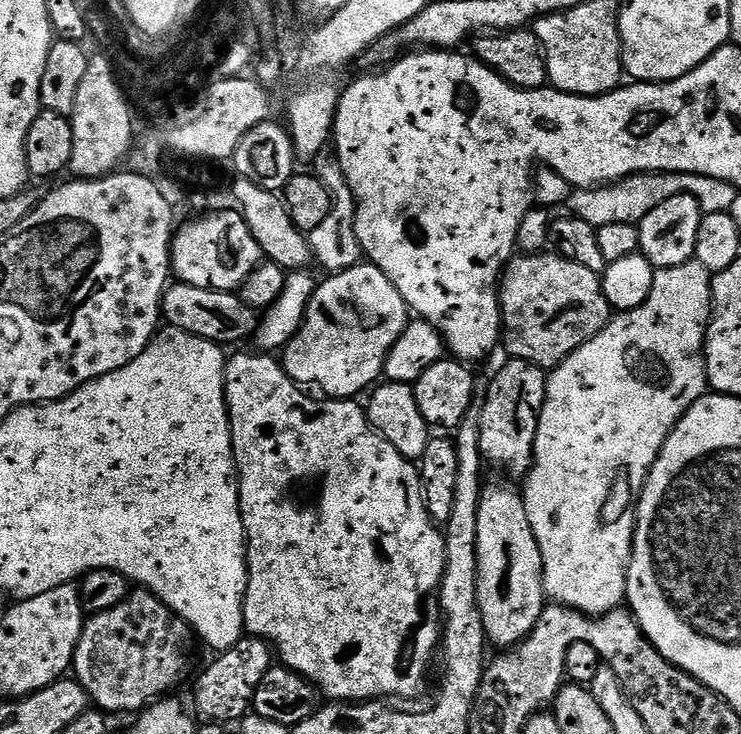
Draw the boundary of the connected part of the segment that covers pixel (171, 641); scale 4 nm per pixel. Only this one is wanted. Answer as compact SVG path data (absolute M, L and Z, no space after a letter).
M147 590L129 591L128 597L118 606L89 615L84 622L82 638L72 659L71 671L86 690L89 701L105 714L112 712L139 713L153 702L167 697L188 672L188 647L194 633L180 616L176 616L158 597Z

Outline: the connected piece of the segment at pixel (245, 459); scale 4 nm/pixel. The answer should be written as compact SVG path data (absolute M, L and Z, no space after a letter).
M259 351L240 352L236 357L229 359L224 365L224 401L228 407L228 421L232 427L232 452L236 456L236 474L240 481L240 513L244 519L244 535L248 538L248 593L244 596L244 626L253 637L267 640L274 649L279 663L285 668L292 668L299 676L304 676L311 684L320 689L321 697L327 698L332 702L376 702L380 696L416 696L424 688L424 679L428 676L428 663L432 660L432 655L438 652L438 628L432 624L408 624L424 608L424 603L428 599L433 599L434 593L440 587L440 579L444 576L444 568L448 562L448 554L444 545L444 532L438 527L431 514L428 512L428 502L424 498L424 485L417 465L413 461L407 460L386 438L382 438L372 428L368 421L367 411L363 407L356 405L357 401L352 398L319 398L311 400L307 396L305 389L296 381L290 379L286 374L283 363L275 355L261 354Z

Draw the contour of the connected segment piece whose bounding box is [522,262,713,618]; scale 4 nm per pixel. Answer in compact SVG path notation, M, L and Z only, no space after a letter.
M683 264L677 268L661 268L656 273L656 281L650 290L650 298L629 312L613 315L604 329L594 338L590 338L574 354L570 354L557 368L547 373L548 389L544 395L544 405L540 408L540 421L536 435L536 455L532 461L532 471L526 478L528 485L522 488L526 514L534 530L534 538L540 547L544 562L544 590L549 601L562 604L565 608L574 608L578 612L593 618L603 618L610 612L617 611L625 603L628 590L628 566L632 563L634 540L631 535L616 536L616 532L635 529L638 520L632 517L634 512L634 492L632 484L643 485L648 478L648 471L654 466L662 446L676 428L676 424L709 391L708 367L704 361L704 337L706 325L712 318L712 277L701 264Z

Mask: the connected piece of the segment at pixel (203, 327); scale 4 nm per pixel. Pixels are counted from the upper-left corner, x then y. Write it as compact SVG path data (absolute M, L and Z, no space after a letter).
M169 283L164 290L162 316L171 327L194 334L221 346L236 344L253 335L258 327L257 309L246 306L246 302L236 292L206 290L198 286Z

